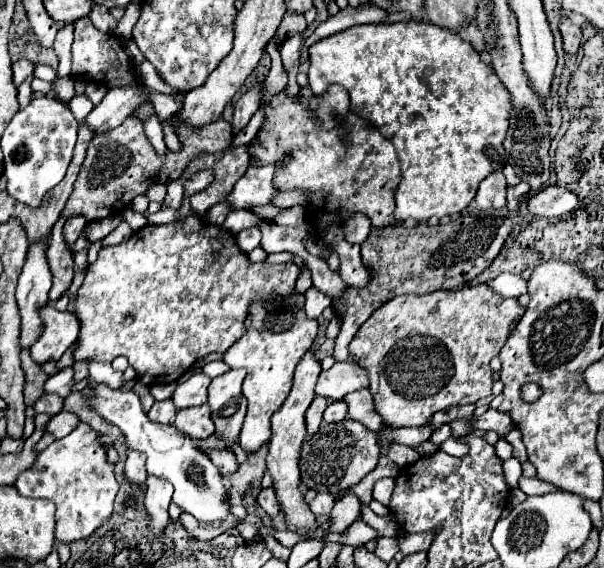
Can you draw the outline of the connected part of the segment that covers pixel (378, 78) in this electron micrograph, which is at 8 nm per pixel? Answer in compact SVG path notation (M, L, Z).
M424 21L354 25L332 37L316 41L310 49L308 85L320 95L328 85L344 85L350 93L352 113L376 125L400 155L402 181L396 189L394 217L398 221L444 217L460 213L476 195L478 183L506 163L502 141L508 133L510 95L494 71L482 63L480 53L450 29Z

